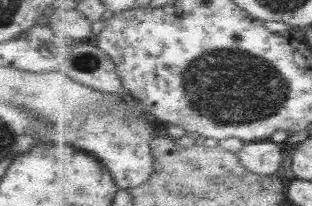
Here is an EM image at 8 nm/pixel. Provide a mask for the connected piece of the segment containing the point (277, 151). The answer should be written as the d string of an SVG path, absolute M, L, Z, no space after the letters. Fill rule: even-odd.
M271 141L245 142L237 154L244 167L258 175L266 176L281 172L284 149L282 144Z

